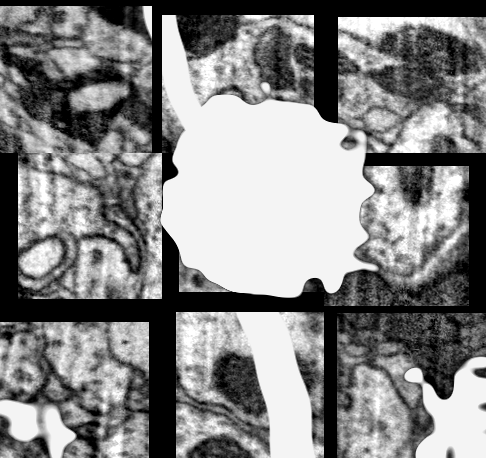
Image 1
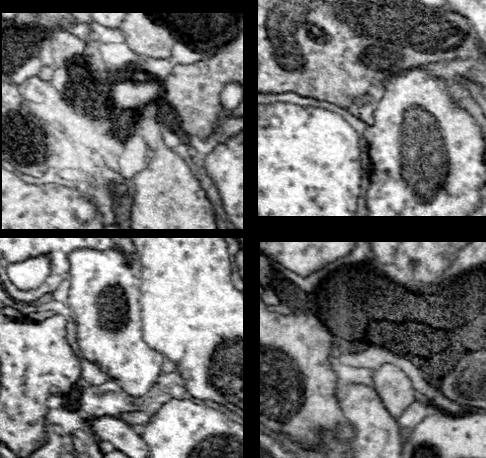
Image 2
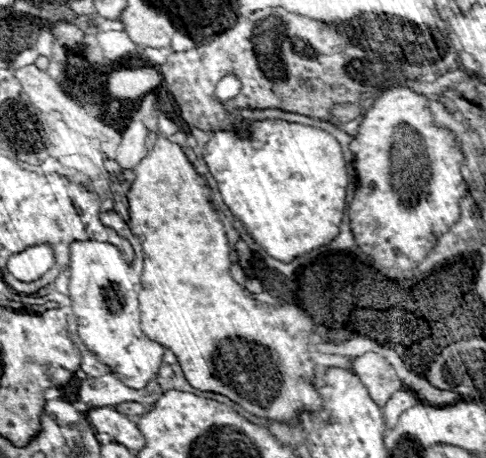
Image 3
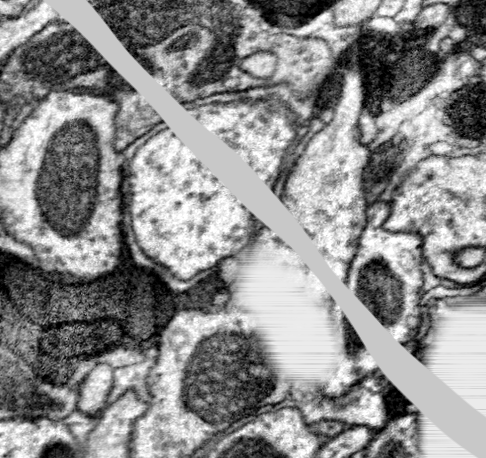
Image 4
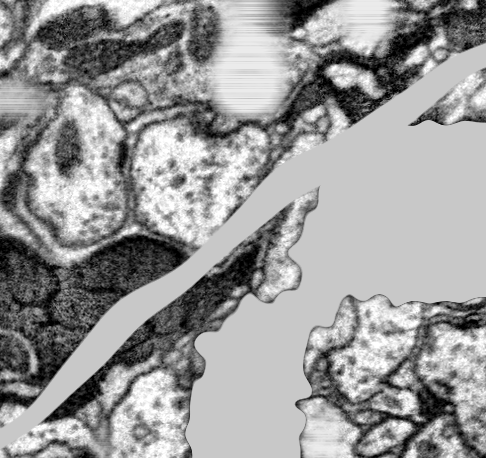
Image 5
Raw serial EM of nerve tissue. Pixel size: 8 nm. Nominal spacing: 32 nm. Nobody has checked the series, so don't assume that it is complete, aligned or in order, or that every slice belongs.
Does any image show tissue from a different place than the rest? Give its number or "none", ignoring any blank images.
none

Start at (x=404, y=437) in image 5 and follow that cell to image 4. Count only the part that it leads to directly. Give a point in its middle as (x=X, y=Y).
(x=338, y=451)

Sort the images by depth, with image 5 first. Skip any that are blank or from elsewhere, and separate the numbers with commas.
5, 1, 3, 2, 4

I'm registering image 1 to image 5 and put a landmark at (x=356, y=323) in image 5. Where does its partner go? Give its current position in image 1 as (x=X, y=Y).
(x=106, y=336)

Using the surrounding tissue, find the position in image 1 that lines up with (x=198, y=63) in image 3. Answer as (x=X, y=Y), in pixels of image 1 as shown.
(x=198, y=74)

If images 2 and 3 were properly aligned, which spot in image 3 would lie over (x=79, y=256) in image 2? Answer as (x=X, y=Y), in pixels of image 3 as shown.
(x=79, y=248)

